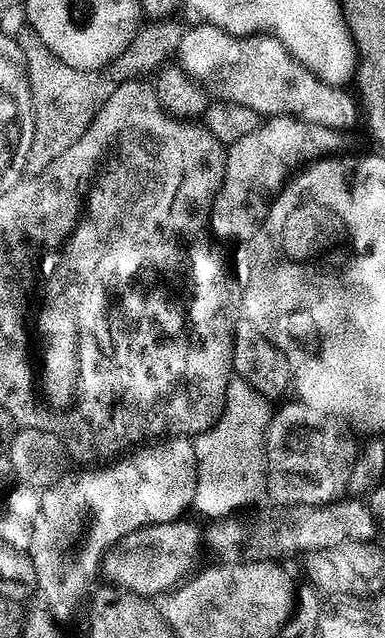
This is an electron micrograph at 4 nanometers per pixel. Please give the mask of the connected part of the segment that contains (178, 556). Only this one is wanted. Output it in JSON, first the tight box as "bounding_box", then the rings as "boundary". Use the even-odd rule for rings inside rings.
{"bounding_box":[101,519,204,599],"boundary":[[[176,519],[170,524],[145,526],[106,552],[101,561],[101,573],[111,580],[108,582],[112,586],[137,593],[144,599],[155,599],[192,576],[194,565],[199,561],[199,545],[201,549],[204,541],[201,529],[191,521]]]}

